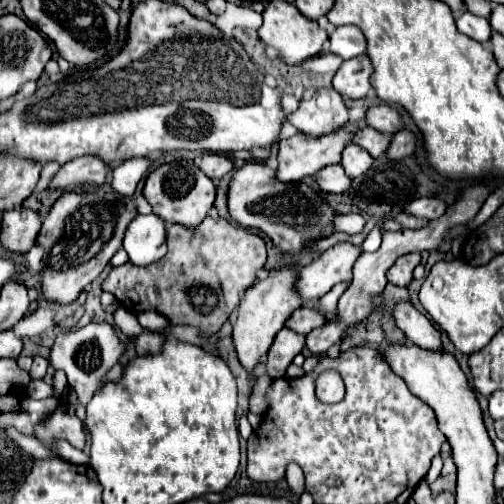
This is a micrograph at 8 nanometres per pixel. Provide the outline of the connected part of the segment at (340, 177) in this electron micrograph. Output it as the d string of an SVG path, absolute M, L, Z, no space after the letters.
M340 163L320 169L314 175L314 179L320 185L320 189L328 191L328 193L344 193L344 191L348 191L348 185L352 185L352 179L344 173Z

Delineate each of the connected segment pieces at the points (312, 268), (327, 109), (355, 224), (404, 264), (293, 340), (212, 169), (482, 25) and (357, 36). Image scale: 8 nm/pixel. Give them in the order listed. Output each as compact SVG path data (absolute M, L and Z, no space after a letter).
M336 243L324 251L316 261L300 269L296 279L296 291L302 303L316 301L328 293L336 283L352 277L352 265L358 259L360 249L350 243Z
M318 89L312 99L300 101L298 109L288 115L288 121L302 133L320 137L348 123L348 107L336 89Z
M352 213L338 215L338 217L336 217L336 231L344 232L348 235L357 234L363 229L364 224L362 219L358 214L354 213L353 215Z
M408 253L402 255L400 259L396 259L396 263L388 269L386 277L390 283L398 285L398 287L406 287L412 281L412 271L414 267L420 263L420 253Z
M288 327L280 329L268 351L268 375L282 377L292 359L304 349L304 341L306 341L304 335L290 331Z
M204 153L200 169L214 181L222 179L226 173L230 173L234 169L234 163L230 157L226 155L218 155L218 153Z
M462 13L458 19L456 19L456 27L460 33L480 41L480 43L486 43L492 35L492 27L490 27L490 21L484 19L484 17L476 17L472 13Z
M356 25L336 27L330 35L330 51L340 55L342 59L352 59L356 55L366 53L364 33L360 33L360 29L356 29Z

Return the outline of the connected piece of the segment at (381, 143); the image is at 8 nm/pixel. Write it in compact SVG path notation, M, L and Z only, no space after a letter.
M364 127L364 129L358 131L358 133L354 135L354 139L352 139L352 143L364 147L374 159L386 153L390 141L392 141L392 137L384 137L384 133L376 131L376 129L372 129L372 127Z

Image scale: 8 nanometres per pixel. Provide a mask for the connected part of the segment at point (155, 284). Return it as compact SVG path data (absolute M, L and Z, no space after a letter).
M206 217L198 227L168 225L168 253L160 261L154 261L148 267L136 267L132 263L114 267L106 277L106 281L102 283L102 289L110 291L120 301L120 305L134 315L144 311L158 311L164 317L168 317L172 325L194 325L204 335L212 335L218 333L222 323L226 323L228 315L238 309L242 293L252 283L256 283L258 271L264 265L266 265L266 247L258 235L248 233L242 227L234 227L222 217L218 219Z

